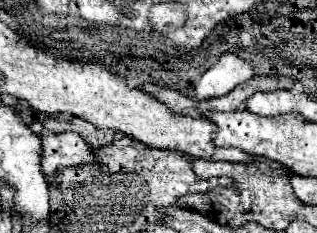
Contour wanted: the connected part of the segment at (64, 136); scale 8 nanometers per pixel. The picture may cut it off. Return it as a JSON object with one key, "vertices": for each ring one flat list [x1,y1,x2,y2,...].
{"vertices":[[44,131,40,135,40,139,42,139,42,173,46,175,46,179,54,179,54,173,60,167,92,163,92,149,84,143,84,139,78,133,48,133,48,131]]}

